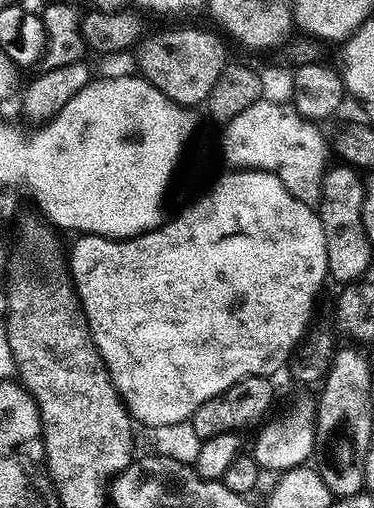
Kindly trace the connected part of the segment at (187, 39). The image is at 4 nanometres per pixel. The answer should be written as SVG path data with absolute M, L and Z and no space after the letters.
M180 27L177 31L162 31L141 45L139 74L179 107L196 109L207 100L229 59L223 41L214 32L200 27Z

